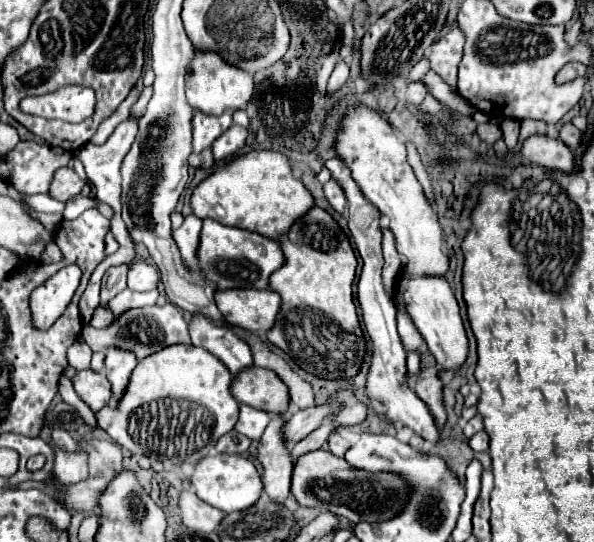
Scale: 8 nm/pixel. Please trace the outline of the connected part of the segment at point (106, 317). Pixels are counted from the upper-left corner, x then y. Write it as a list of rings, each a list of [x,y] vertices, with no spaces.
[[[98,305],[92,319],[90,319],[90,325],[92,327],[104,327],[104,323],[110,323],[110,321],[114,321],[114,313],[108,307]]]

